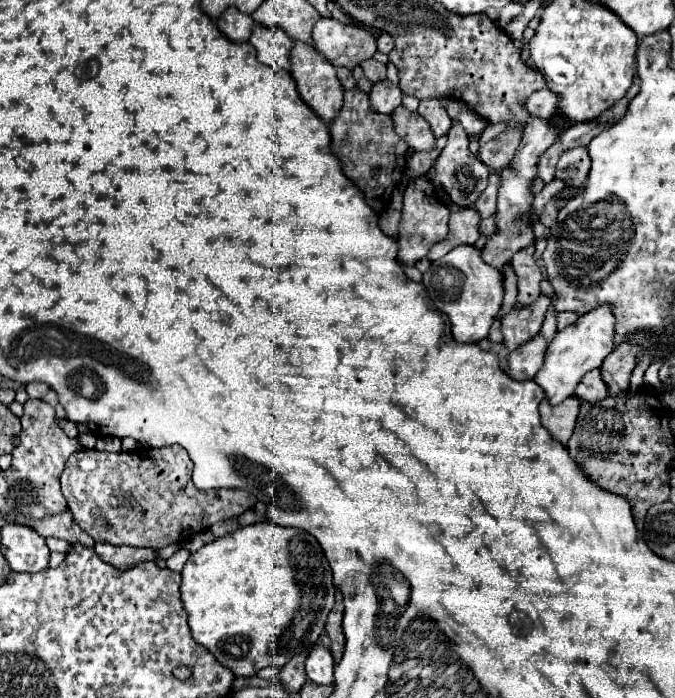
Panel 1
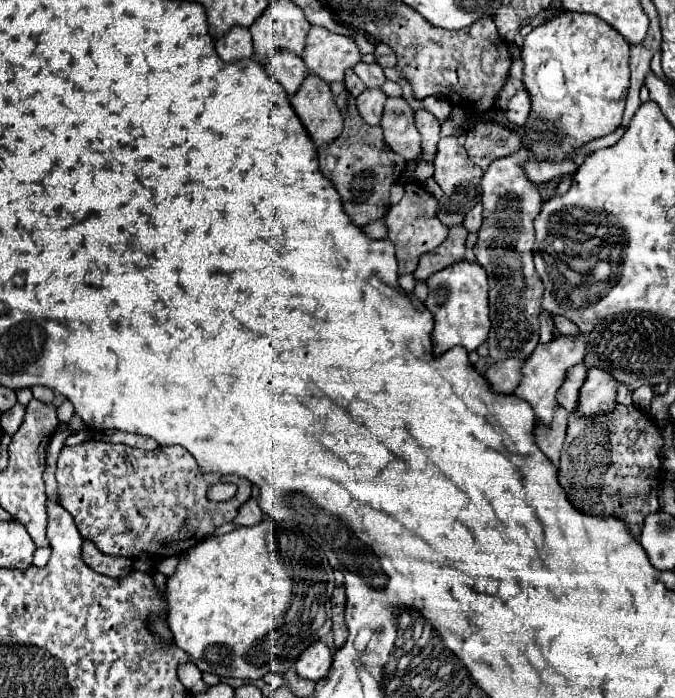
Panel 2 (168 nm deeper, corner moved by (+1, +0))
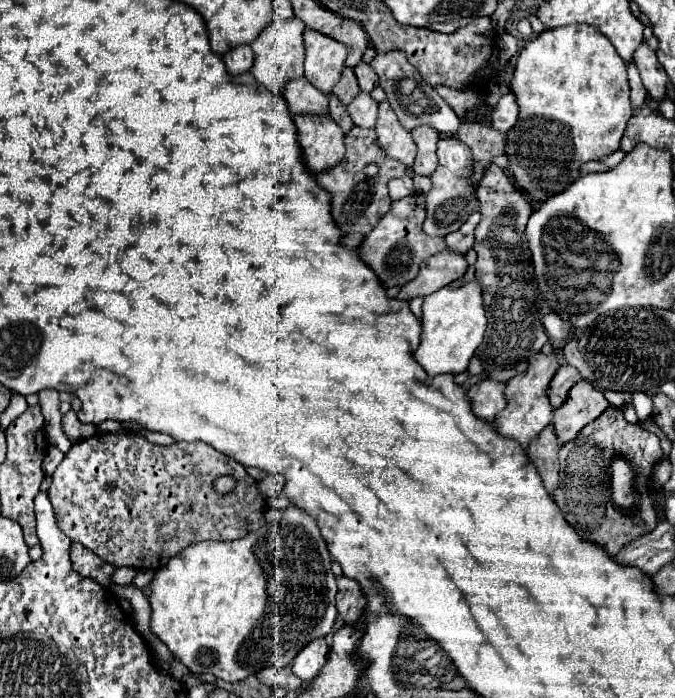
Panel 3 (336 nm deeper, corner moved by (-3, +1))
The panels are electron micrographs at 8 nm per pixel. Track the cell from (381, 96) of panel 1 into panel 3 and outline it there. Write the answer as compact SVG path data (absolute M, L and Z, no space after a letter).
M361 92L349 106L347 112L353 118L353 122L361 128L375 128L377 124L377 108L379 102L373 100L369 92Z

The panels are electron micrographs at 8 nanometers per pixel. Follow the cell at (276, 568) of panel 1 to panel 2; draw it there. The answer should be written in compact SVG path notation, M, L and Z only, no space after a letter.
M263 519L253 527L239 527L237 531L231 531L227 535L217 535L201 541L197 547L185 551L179 557L179 565L173 571L173 575L167 577L165 583L165 601L167 601L167 625L173 633L173 643L183 649L191 661L199 667L201 673L213 673L219 677L239 677L239 679L261 679L267 673L279 673L283 675L285 671L293 669L297 657L315 641L319 641L323 635L331 631L331 615L327 613L331 609L331 593L335 589L335 579L333 579L333 567L327 563L327 557L323 549L305 533L285 527L273 519Z

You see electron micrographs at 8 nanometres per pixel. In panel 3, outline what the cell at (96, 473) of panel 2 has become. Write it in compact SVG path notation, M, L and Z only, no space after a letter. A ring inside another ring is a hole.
M95 434L91 438L81 438L77 440L71 450L65 454L63 462L57 466L55 474L53 474L53 482L51 482L51 488L49 488L49 498L51 498L51 504L55 508L55 516L57 516L57 522L61 524L61 530L73 540L73 542L79 542L83 544L85 548L89 548L91 552L95 552L99 558L103 558L105 562L111 562L113 566L131 566L135 570L157 570L157 568L163 568L165 562L169 562L171 558L175 558L177 554L181 554L187 546L193 546L197 542L203 542L203 540L237 540L241 536L245 536L247 532L251 530L257 530L259 526L265 524L265 510L267 510L267 504L265 500L259 496L259 490L257 490L257 482L245 472L243 466L237 466L237 462L233 462L231 458L225 458L225 454L213 450L213 446L207 446L203 442L177 442L177 444L171 444L171 446L155 446L139 436L129 436L129 434ZM221 474L229 474L237 480L237 488L227 494L227 496L219 496L215 490L213 490L213 480Z

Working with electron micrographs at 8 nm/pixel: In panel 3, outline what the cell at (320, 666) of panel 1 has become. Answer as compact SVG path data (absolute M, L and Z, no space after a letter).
M317 638L317 642L309 642L309 646L305 646L305 650L301 650L301 654L297 654L297 658L293 660L293 674L305 682L311 682L325 666L327 654L329 654L329 646L325 638Z

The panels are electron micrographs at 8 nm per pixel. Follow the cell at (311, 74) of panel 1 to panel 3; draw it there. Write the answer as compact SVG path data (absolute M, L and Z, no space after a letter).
M295 114L293 120L305 162L313 174L341 162L345 134L329 114Z

